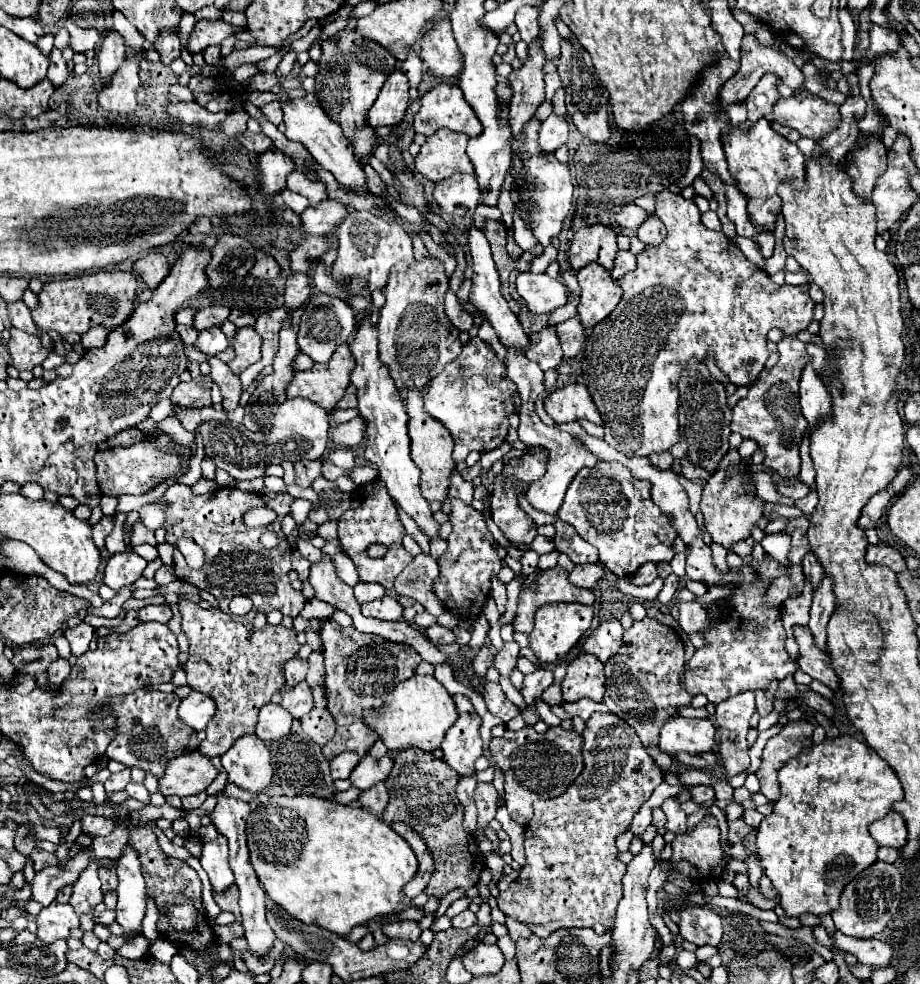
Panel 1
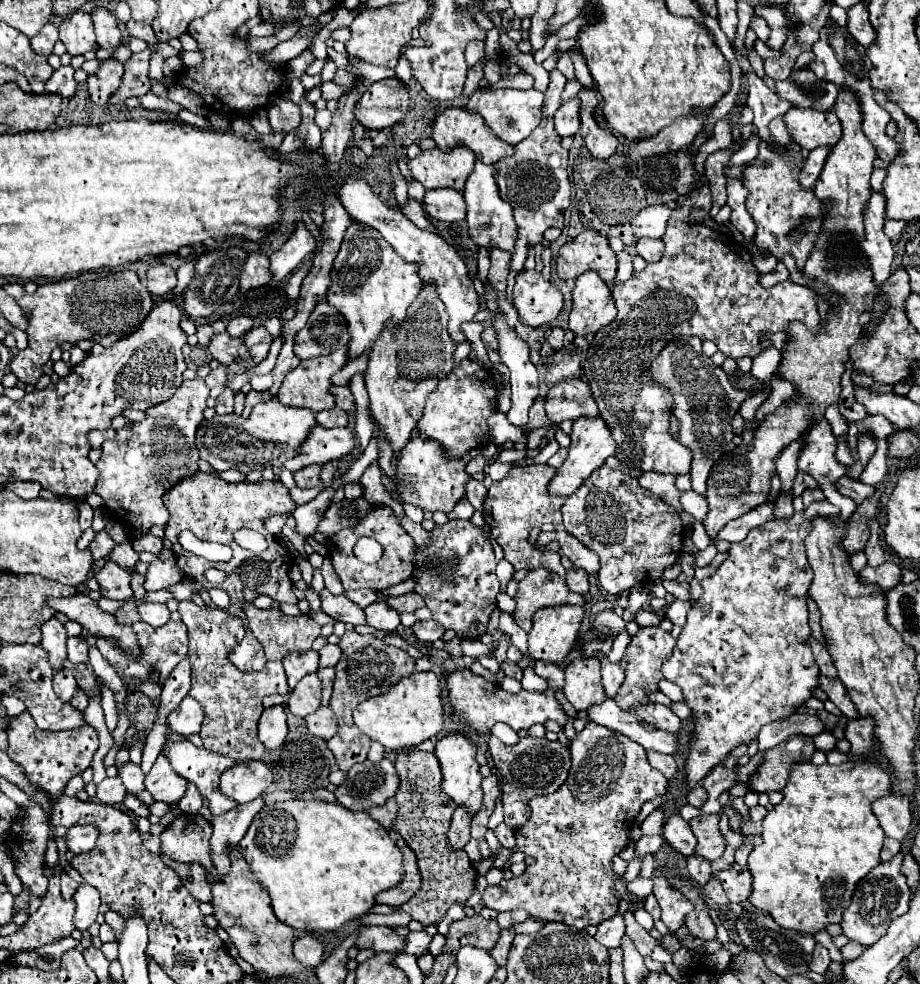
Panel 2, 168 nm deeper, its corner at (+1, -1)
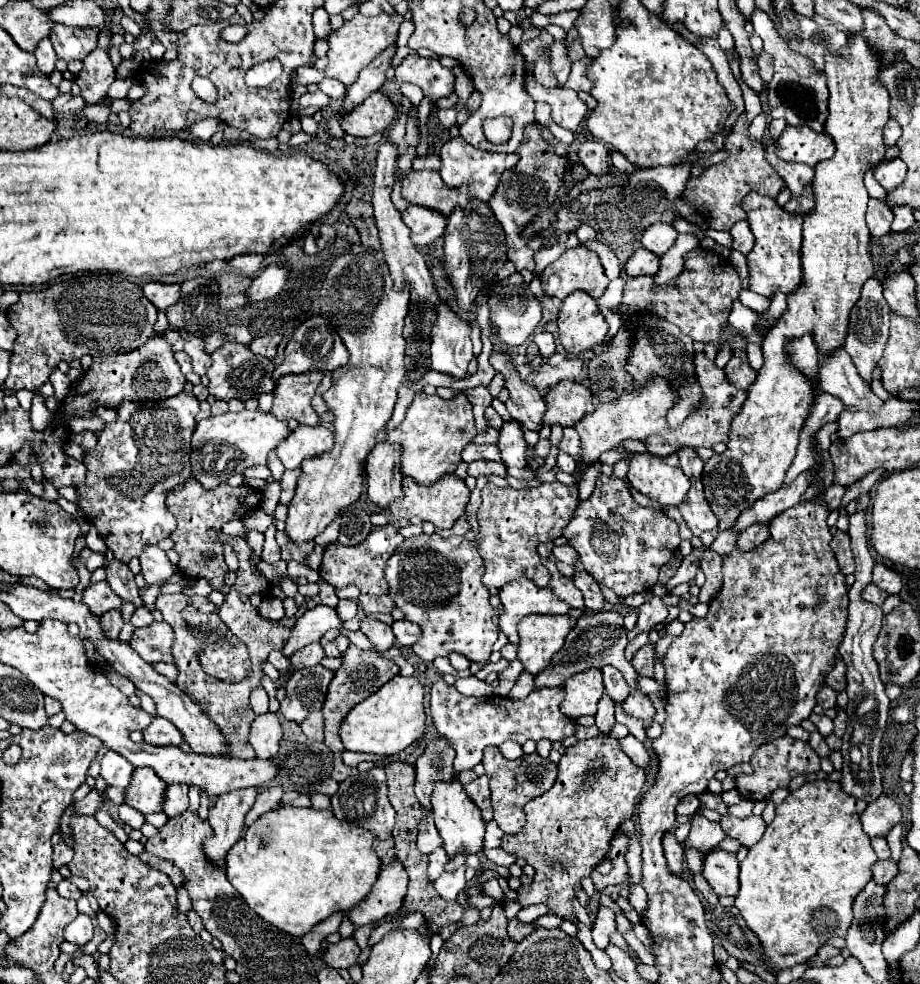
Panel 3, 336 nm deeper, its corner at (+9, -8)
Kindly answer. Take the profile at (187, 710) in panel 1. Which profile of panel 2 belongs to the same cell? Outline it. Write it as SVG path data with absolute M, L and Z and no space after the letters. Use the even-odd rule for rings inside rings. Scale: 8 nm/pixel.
M185 696L181 704L167 716L167 724L175 732L183 736L191 736L201 730L203 718L205 714L203 714L203 706L199 704L199 700L195 700L193 696Z

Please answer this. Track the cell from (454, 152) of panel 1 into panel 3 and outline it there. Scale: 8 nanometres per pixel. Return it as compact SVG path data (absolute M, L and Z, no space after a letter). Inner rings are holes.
M411 171L403 179L403 199L411 205L421 205L433 209L445 217L451 215L453 209L465 209L469 203L467 189L447 189L439 171Z

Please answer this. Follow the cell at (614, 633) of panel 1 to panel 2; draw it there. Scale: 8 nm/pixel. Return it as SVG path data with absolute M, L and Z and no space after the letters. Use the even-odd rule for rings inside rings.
M603 652L595 654L601 660L601 674L603 674L603 686L605 686L605 694L609 698L613 698L613 694L619 690L625 674L623 674L623 666L621 662L611 662L609 656Z

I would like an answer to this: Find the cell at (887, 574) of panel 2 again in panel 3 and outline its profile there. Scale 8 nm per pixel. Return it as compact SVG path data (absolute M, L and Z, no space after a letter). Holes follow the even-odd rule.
M867 585L865 589L863 589L863 593L861 593L861 597L865 599L865 601L869 601L869 603L873 603L873 605L883 605L883 601L887 599L887 593L883 593L877 585Z

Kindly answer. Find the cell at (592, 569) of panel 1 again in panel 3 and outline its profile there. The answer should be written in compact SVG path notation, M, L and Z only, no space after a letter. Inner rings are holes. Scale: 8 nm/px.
M540 559L541 563L549 570L549 575L551 575L549 587L553 589L553 593L555 593L561 601L565 601L569 607L583 607L583 597L581 597L579 589L575 589L573 581L571 581L569 577L561 575L553 561Z

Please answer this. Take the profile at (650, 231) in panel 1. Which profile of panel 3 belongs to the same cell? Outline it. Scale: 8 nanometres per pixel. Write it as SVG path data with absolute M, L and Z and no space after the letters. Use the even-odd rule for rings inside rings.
M637 249L631 259L625 263L625 275L639 277L639 275L655 275L659 271L659 257L647 249Z

